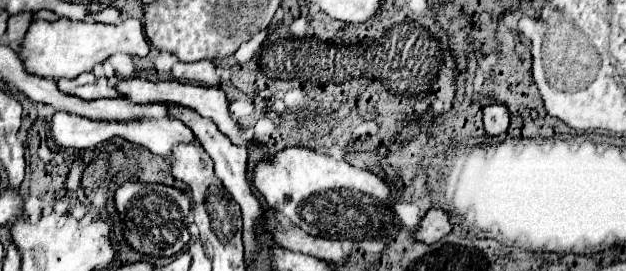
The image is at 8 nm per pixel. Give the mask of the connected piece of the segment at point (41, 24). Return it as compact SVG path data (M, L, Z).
M37 19L29 25L25 37L19 43L17 53L27 73L57 81L61 77L71 79L85 71L91 71L97 63L103 63L113 53L145 57L149 53L149 43L139 19L127 19L119 25L103 25L93 21L71 21L71 19L59 19L55 23L49 23Z

